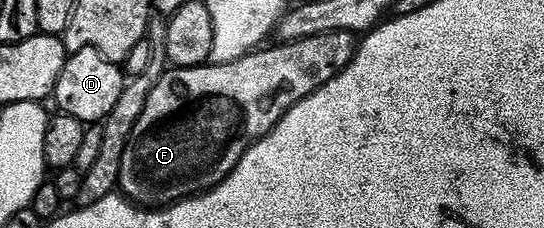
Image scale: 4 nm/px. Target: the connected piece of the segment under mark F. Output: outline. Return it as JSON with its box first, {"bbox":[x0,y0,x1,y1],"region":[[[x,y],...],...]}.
{"bbox":[117,30,354,208],"region":[[[333,30],[295,42],[278,42],[264,50],[255,48],[230,62],[210,60],[201,66],[175,66],[163,70],[148,92],[144,108],[140,108],[128,144],[124,144],[117,189],[143,208],[161,208],[217,186],[229,176],[246,149],[263,138],[287,110],[320,89],[354,59],[354,38],[351,31]]]}

